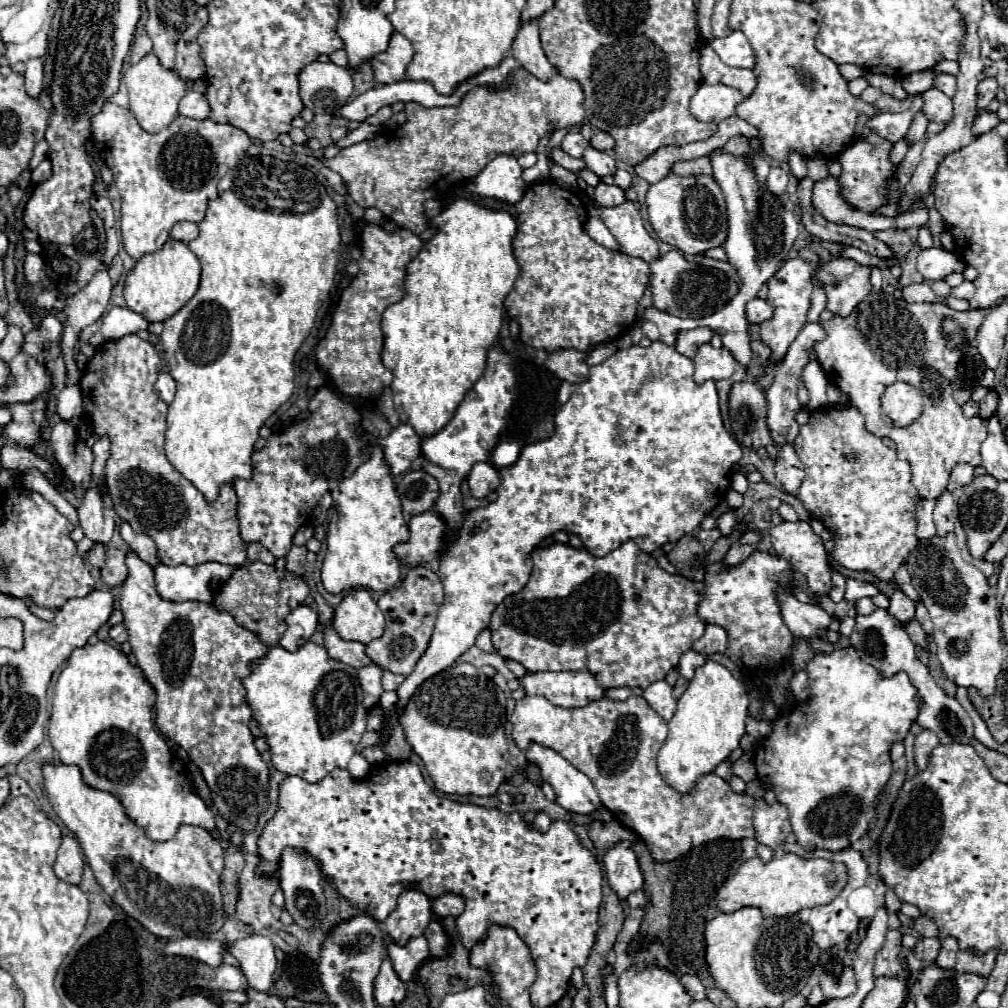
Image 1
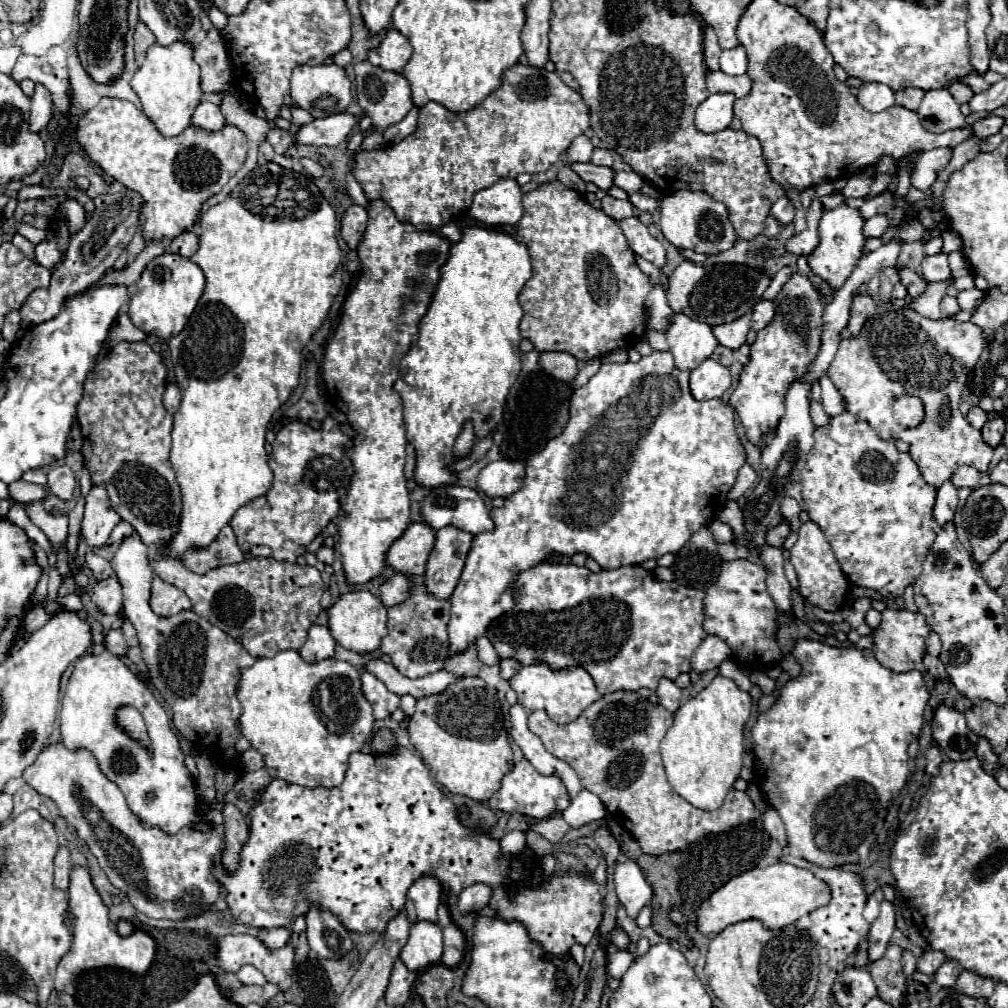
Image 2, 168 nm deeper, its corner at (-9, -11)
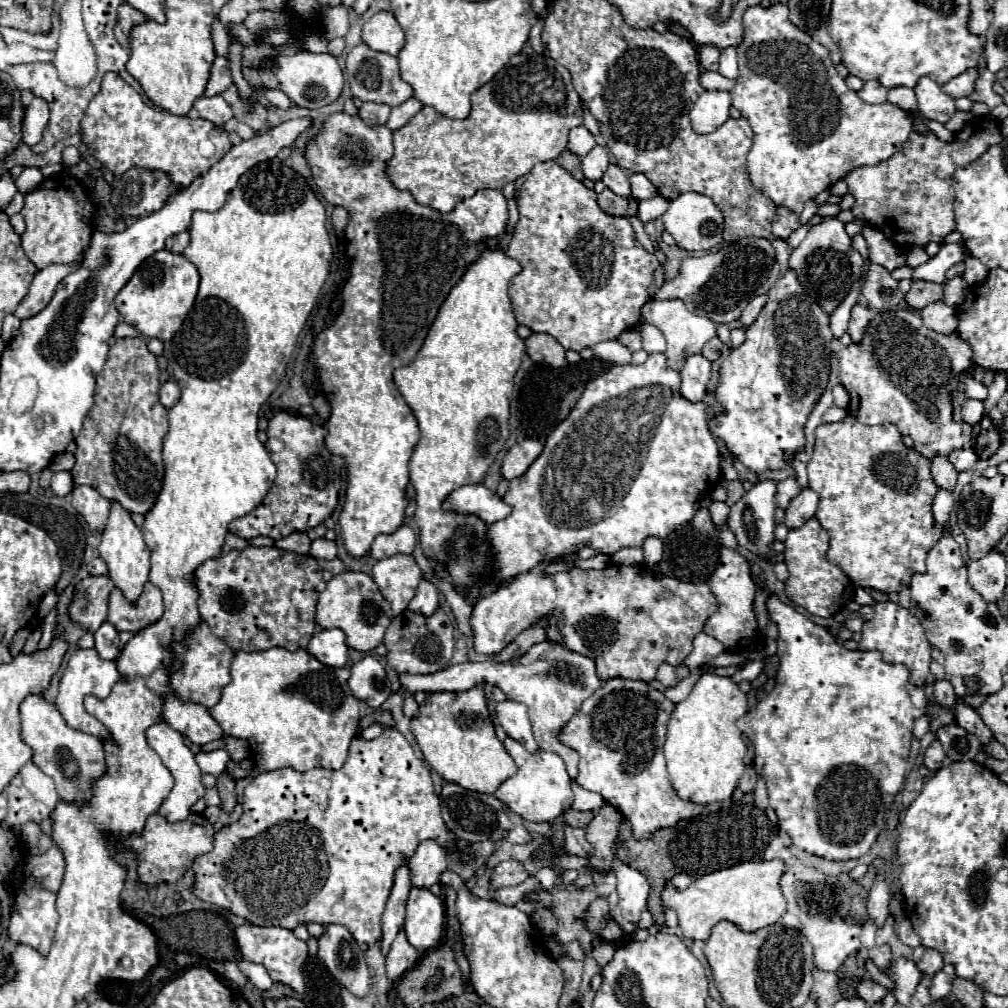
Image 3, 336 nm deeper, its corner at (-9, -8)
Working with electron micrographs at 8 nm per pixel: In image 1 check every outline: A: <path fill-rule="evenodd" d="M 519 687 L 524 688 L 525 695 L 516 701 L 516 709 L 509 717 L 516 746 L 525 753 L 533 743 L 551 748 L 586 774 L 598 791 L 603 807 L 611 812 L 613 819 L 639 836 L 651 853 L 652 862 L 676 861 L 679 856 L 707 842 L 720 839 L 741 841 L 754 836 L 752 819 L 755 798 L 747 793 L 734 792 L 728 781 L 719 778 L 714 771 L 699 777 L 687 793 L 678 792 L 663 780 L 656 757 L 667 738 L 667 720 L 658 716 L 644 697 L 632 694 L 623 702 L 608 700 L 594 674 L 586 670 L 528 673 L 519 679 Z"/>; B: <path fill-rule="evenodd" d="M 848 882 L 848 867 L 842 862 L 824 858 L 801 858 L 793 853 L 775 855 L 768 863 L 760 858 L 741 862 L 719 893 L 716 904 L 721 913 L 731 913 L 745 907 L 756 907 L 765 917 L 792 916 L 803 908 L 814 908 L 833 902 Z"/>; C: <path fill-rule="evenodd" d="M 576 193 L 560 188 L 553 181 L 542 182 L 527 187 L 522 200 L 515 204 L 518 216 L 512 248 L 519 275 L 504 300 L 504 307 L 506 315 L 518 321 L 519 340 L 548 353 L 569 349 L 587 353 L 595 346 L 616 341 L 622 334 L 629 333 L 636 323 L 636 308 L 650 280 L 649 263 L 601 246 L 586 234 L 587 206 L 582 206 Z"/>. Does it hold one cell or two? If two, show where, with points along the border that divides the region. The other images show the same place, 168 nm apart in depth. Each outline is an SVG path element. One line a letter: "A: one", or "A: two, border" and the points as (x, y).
A: two, border (525, 695), (545, 695), (553, 703), (563, 707), (581, 707), (590, 701), (605, 697)
B: one
C: one

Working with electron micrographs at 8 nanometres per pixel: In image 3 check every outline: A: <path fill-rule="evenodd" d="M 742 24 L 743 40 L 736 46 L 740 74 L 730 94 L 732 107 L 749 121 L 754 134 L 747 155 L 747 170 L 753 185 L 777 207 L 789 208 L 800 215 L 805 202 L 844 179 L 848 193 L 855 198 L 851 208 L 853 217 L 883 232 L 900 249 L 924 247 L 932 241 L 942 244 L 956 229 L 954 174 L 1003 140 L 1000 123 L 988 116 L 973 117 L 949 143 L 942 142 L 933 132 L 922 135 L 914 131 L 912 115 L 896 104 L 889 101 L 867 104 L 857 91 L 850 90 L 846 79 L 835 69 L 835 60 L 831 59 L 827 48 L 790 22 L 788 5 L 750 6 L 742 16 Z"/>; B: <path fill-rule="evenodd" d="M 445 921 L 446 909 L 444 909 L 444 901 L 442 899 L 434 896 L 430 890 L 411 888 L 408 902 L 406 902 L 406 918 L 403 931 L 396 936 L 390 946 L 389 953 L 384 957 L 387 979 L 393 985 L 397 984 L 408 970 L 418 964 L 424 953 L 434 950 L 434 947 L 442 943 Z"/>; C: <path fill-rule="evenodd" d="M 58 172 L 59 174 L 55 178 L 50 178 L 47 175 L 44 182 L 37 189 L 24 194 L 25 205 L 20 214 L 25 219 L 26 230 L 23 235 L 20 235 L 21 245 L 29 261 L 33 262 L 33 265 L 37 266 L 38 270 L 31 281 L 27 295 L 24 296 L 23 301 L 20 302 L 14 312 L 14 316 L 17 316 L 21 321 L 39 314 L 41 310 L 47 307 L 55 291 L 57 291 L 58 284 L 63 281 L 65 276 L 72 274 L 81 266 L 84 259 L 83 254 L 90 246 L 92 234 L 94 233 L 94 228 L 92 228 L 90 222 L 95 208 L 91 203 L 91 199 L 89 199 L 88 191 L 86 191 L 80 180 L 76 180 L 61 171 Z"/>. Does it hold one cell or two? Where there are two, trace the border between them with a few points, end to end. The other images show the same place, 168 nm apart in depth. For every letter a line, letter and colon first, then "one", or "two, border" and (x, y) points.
A: two, border (914, 131), (906, 138), (900, 148), (888, 158), (874, 164), (855, 167), (843, 178)
B: two, border (403, 930), (406, 939), (422, 954)
C: two, border (82, 253), (77, 261), (49, 263), (38, 270)

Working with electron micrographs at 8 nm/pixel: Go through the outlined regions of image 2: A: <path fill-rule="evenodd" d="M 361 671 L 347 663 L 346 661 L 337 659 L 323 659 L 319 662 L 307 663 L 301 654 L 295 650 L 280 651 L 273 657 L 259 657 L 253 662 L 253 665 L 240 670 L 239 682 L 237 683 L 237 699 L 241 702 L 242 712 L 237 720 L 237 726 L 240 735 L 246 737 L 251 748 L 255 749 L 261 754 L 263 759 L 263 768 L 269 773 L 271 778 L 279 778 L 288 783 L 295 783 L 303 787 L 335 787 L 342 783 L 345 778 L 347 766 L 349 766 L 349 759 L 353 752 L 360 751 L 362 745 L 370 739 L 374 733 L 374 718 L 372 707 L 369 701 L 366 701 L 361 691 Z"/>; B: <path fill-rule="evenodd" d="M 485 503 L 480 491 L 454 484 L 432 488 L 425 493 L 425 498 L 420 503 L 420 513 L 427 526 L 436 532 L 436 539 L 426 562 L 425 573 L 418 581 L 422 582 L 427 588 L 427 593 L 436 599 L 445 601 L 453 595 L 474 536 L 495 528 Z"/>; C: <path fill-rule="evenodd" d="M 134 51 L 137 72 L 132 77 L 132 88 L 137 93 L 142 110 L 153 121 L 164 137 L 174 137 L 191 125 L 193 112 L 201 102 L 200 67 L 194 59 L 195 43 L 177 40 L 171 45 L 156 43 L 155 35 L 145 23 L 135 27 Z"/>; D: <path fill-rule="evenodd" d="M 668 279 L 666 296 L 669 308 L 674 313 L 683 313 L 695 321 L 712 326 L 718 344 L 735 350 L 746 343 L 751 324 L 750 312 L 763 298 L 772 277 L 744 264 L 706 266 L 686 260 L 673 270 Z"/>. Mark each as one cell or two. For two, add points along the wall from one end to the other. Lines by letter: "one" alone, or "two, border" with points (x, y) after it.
A: one
B: two, border (436, 532), (450, 524), (474, 535)
C: two, border (155, 42), (146, 49), (144, 61), (140, 67)
D: two, border (749, 314), (742, 314), (730, 322), (723, 322), (712, 326)

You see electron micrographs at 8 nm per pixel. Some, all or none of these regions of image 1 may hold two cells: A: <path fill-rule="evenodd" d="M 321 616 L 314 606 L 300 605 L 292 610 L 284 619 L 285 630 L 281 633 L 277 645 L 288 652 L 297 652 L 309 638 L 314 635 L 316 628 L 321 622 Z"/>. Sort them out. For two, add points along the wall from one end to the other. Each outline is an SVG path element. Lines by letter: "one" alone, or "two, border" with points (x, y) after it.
A: one

